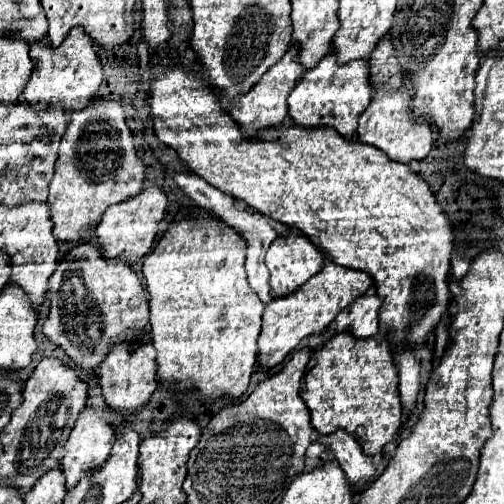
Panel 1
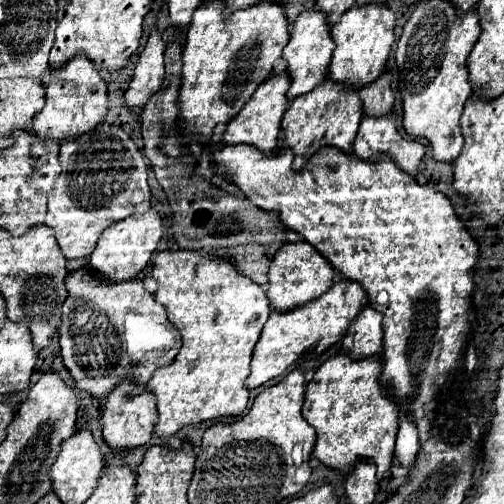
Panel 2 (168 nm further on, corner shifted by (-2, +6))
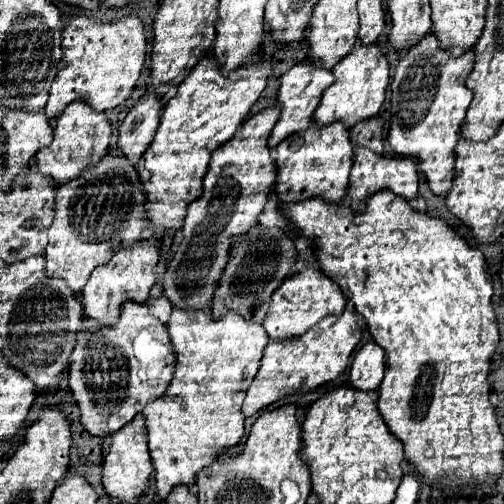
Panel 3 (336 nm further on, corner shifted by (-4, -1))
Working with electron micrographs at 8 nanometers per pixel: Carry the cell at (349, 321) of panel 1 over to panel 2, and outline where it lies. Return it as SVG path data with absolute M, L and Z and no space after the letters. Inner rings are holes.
M366 305L350 325L346 337L342 339L344 351L352 359L368 359L382 353L382 317L370 305Z

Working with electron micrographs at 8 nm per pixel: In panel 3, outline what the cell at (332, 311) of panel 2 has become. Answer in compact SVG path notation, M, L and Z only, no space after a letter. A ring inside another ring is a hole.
M344 310L340 316L326 316L314 328L296 336L294 340L268 340L264 356L260 360L260 370L246 390L246 400L242 406L244 416L252 416L262 408L274 404L282 396L292 392L310 392L316 386L334 380L348 364L348 356L362 338L362 330L356 320L356 312Z

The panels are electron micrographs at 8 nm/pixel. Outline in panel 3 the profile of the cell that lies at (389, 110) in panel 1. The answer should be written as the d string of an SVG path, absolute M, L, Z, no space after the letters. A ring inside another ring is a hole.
M358 148L354 156L354 166L350 172L350 186L348 186L348 200L354 210L362 210L362 200L368 198L370 194L378 190L392 190L398 196L404 196L412 200L418 192L418 172L416 172L416 162L412 158L390 158L390 156L378 156L370 152L368 148Z

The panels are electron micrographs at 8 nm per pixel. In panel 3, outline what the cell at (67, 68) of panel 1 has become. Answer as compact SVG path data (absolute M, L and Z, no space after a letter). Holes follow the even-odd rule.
M74 100L64 108L60 116L56 116L54 140L50 146L38 152L36 164L42 174L54 178L54 184L68 182L80 176L82 168L96 164L104 156L110 144L110 134L112 134L112 128L106 112L94 112L94 108L86 104L86 100Z

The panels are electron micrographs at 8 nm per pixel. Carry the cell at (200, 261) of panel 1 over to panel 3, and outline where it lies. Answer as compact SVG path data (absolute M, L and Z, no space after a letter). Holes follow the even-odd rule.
M172 308L168 334L176 350L174 378L168 390L154 402L146 404L142 410L148 428L148 448L156 470L156 492L160 498L166 498L174 484L192 484L198 472L210 466L222 448L230 448L240 442L240 438L244 436L242 402L246 396L246 388L252 384L258 372L258 364L268 342L262 324L250 324L250 320L238 316L236 312L226 312L220 318L214 318L204 310Z

